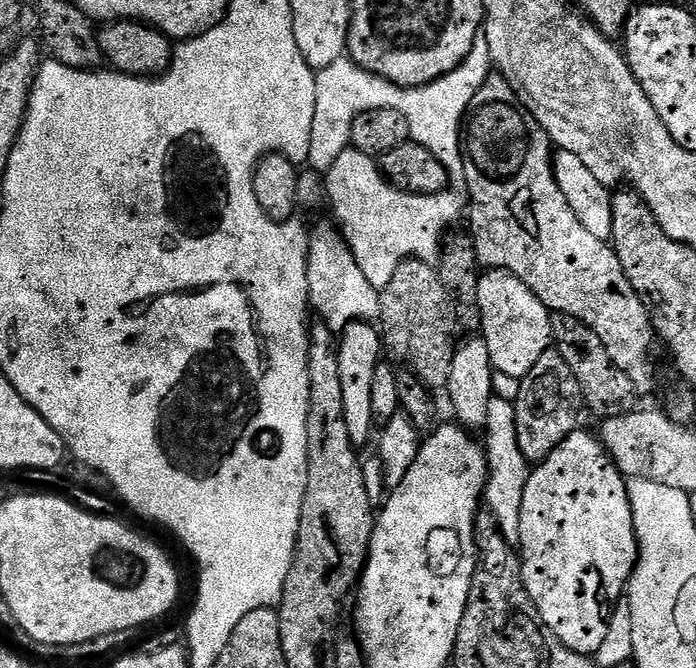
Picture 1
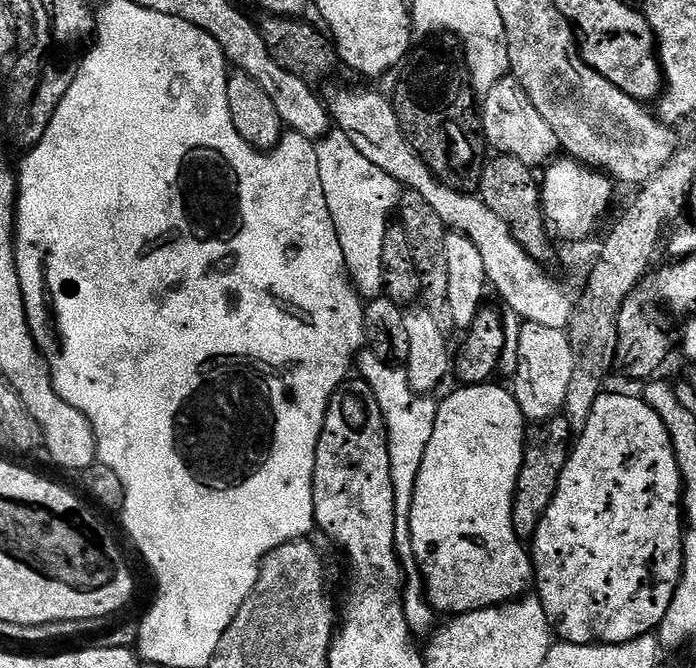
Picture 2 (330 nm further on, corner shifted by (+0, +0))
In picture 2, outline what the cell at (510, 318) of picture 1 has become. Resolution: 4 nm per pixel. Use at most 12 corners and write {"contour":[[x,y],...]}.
{"contour":[[565,331],[518,334],[512,393],[527,421],[560,412],[574,369]]}

